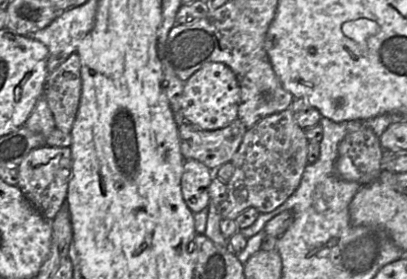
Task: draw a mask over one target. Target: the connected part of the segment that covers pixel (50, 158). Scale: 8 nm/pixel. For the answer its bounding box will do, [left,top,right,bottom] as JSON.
[17,146,71,220]

